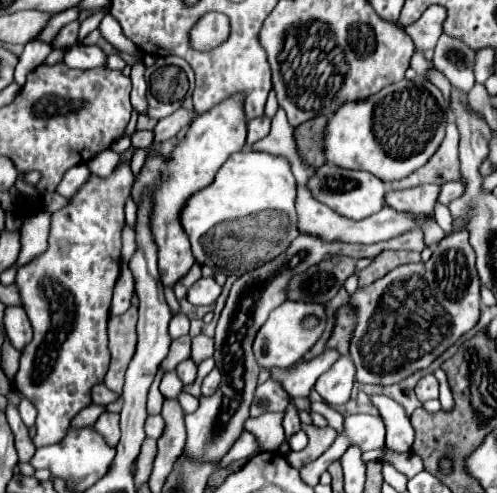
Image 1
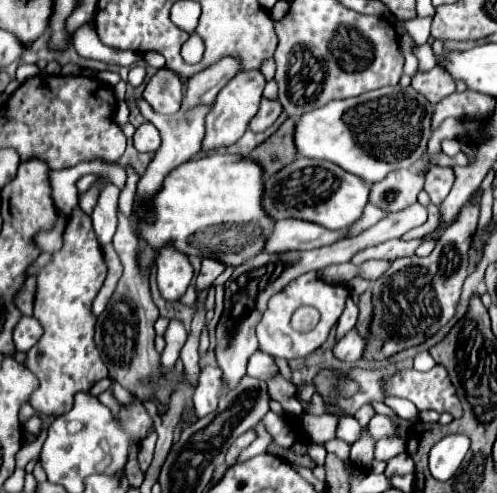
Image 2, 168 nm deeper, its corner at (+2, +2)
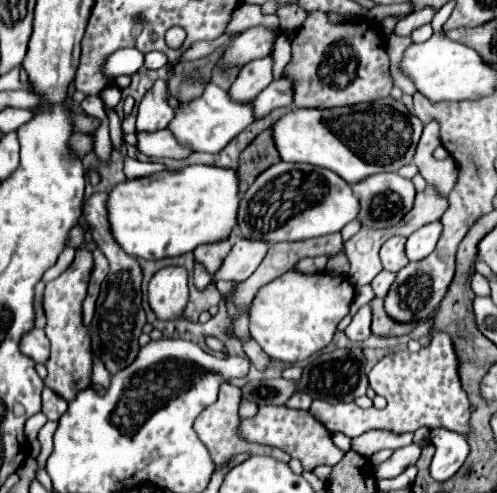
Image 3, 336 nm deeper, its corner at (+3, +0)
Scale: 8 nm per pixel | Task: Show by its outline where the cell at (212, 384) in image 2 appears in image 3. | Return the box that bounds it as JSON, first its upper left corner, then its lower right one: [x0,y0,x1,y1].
[194,382,290,472]

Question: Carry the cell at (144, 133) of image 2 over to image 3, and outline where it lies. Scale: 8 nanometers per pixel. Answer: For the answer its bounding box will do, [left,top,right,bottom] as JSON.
[138,130,194,160]

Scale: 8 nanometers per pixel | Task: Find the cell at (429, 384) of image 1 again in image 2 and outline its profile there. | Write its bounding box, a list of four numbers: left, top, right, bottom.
[387,366,463,418]

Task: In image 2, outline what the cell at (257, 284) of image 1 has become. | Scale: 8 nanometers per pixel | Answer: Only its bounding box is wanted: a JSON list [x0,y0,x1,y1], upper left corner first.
[215,204,427,398]

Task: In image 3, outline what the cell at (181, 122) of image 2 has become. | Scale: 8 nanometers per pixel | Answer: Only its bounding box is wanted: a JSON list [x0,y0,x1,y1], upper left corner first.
[170,84,256,154]

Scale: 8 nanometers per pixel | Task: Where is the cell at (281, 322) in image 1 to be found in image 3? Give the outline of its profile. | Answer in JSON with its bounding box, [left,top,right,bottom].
[250,270,354,364]

